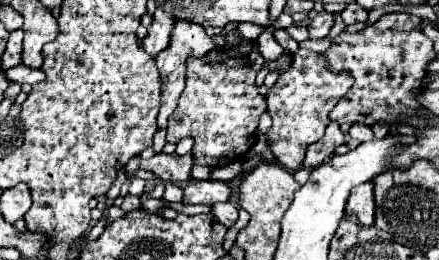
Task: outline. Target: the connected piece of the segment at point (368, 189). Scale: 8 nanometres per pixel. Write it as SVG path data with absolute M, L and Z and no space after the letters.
M371 181L361 183L351 191L349 201L345 205L345 219L357 219L359 227L373 227L375 223L375 199Z

